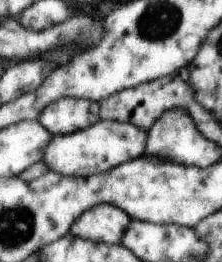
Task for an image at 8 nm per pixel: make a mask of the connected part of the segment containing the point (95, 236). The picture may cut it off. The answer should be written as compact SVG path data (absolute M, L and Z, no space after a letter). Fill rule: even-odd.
M98 204L74 220L70 234L103 244L120 244L130 218L116 205Z

